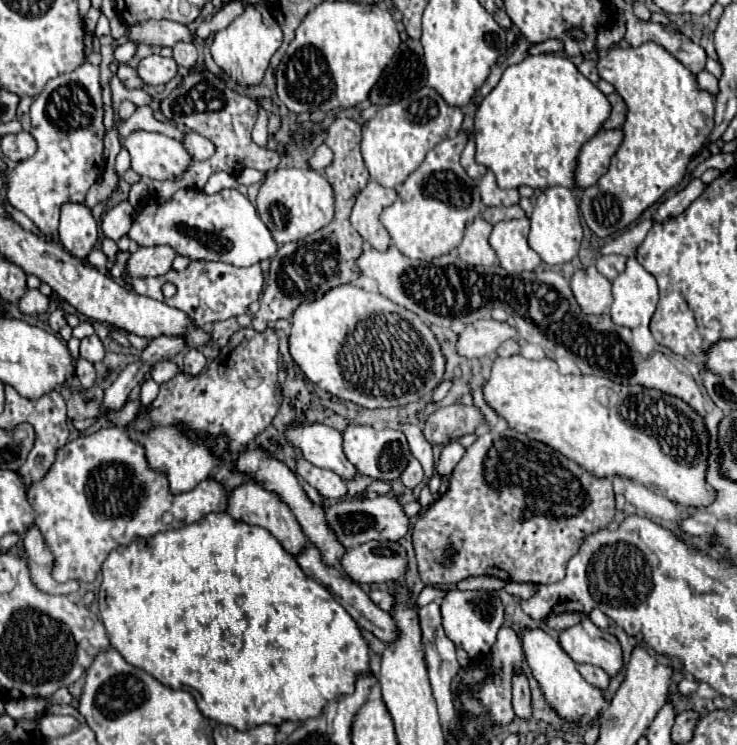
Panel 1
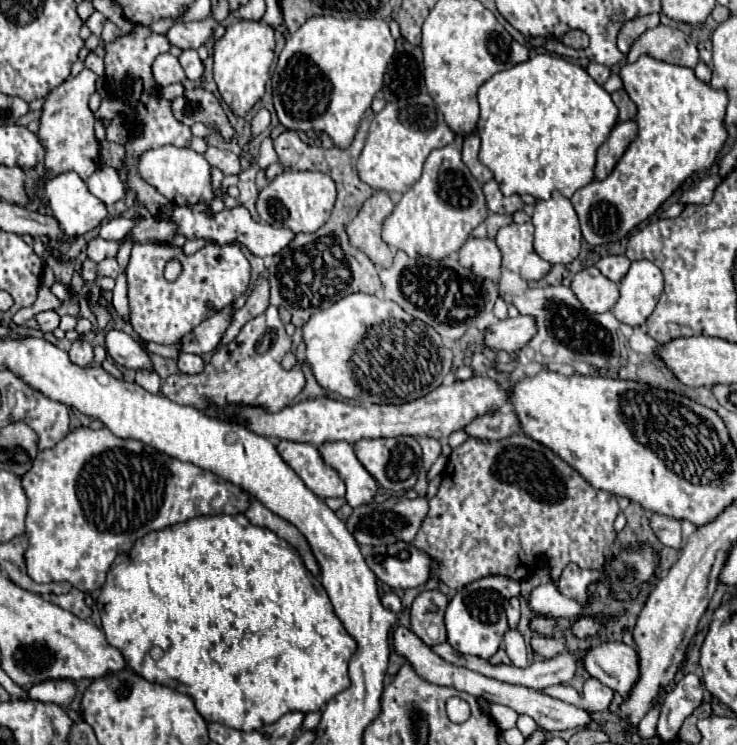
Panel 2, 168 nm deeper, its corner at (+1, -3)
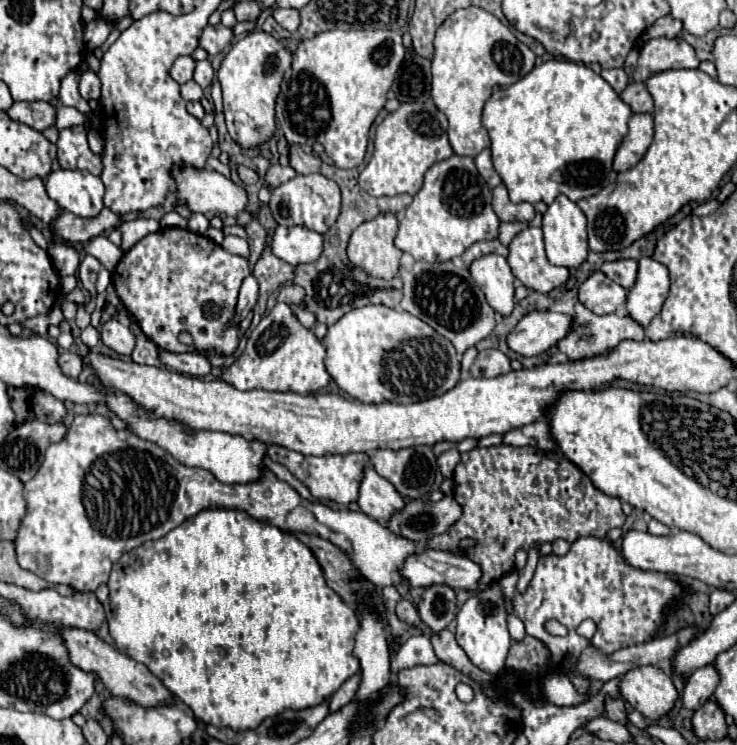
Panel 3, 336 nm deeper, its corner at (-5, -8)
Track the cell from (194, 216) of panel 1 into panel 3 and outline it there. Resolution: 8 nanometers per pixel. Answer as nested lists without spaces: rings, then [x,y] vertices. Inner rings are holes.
[[[276,226],[276,230],[272,232],[270,248],[274,256],[286,260],[292,266],[314,262],[322,254],[322,234],[302,226]]]

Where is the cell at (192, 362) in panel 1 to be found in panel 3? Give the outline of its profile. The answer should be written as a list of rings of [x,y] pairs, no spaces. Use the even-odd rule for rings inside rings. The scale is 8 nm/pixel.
[[[160,352],[160,360],[164,366],[180,372],[180,374],[188,374],[188,376],[208,376],[210,374],[210,362],[196,352],[186,352],[186,354],[174,354],[174,352]]]

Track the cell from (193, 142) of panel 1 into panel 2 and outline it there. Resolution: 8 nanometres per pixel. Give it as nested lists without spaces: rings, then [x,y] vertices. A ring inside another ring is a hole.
[[[208,147],[208,151],[206,151],[204,157],[208,159],[208,163],[210,163],[212,167],[218,167],[224,175],[236,175],[236,173],[240,173],[240,169],[242,169],[238,155],[234,155],[232,151]]]

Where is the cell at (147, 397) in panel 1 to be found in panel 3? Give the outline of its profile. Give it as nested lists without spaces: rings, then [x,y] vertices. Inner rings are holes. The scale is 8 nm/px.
[[[134,330],[134,336],[136,336],[136,348],[130,358],[142,366],[162,366],[158,356],[160,354],[158,346],[150,338],[146,338],[140,330]]]

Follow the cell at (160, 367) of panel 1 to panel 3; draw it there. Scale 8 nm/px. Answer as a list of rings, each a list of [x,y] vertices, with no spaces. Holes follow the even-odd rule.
[[[108,320],[102,328],[100,338],[110,350],[114,350],[118,356],[124,356],[124,358],[128,358],[132,354],[134,344],[136,344],[134,334],[128,330],[128,326],[124,326],[118,320]]]

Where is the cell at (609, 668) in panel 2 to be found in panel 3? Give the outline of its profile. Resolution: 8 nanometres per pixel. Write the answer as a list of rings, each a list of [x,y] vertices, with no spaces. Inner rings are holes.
[[[636,666],[620,676],[620,694],[642,716],[658,720],[674,706],[678,692],[658,666]]]

